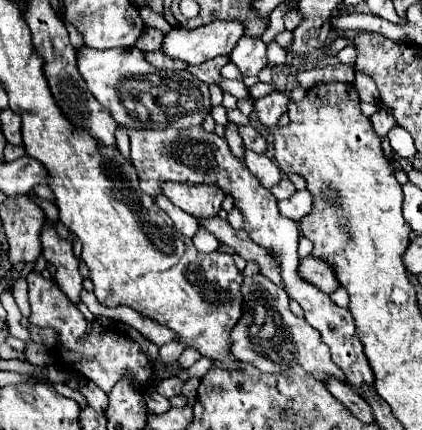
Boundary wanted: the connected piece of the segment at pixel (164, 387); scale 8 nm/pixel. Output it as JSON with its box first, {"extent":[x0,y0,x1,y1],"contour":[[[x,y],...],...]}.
{"extent":[157,376,185,399],"contour":[[[176,376],[169,377],[161,381],[161,384],[157,387],[157,393],[163,395],[163,397],[167,397],[167,399],[171,399],[171,397],[179,395],[179,389],[181,389],[183,385],[185,385],[183,379],[179,379]]]}

